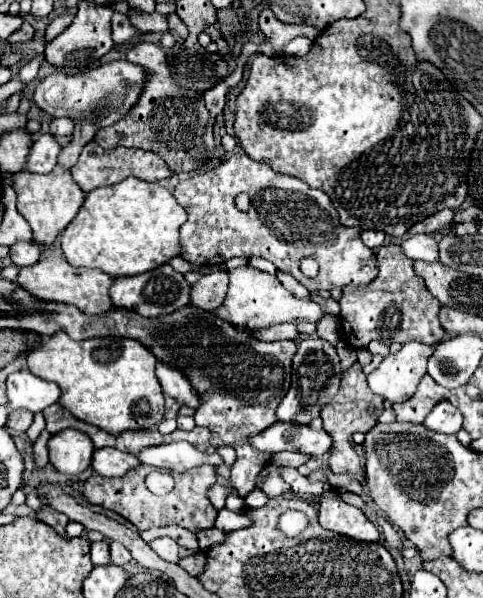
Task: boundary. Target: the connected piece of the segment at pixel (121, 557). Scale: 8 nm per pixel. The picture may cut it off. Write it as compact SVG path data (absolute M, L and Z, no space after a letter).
M111 541L109 547L111 547L111 563L113 565L125 565L131 561L131 553L129 553L129 549L125 549L125 545Z

